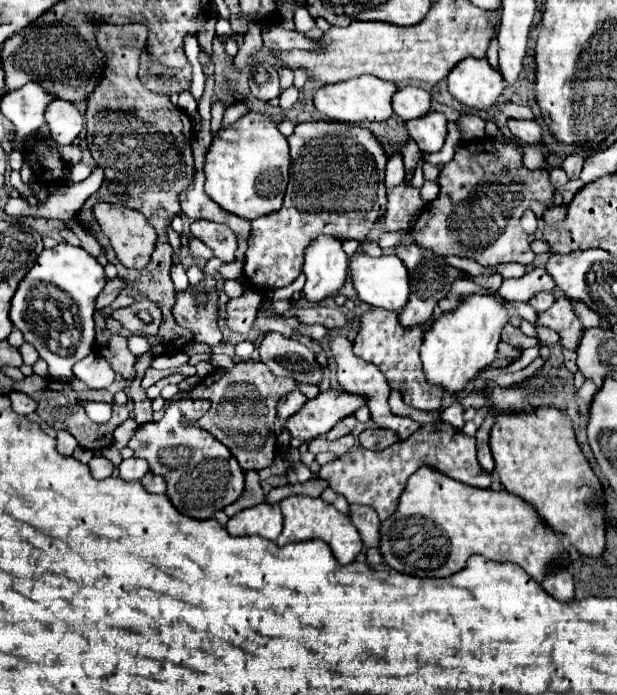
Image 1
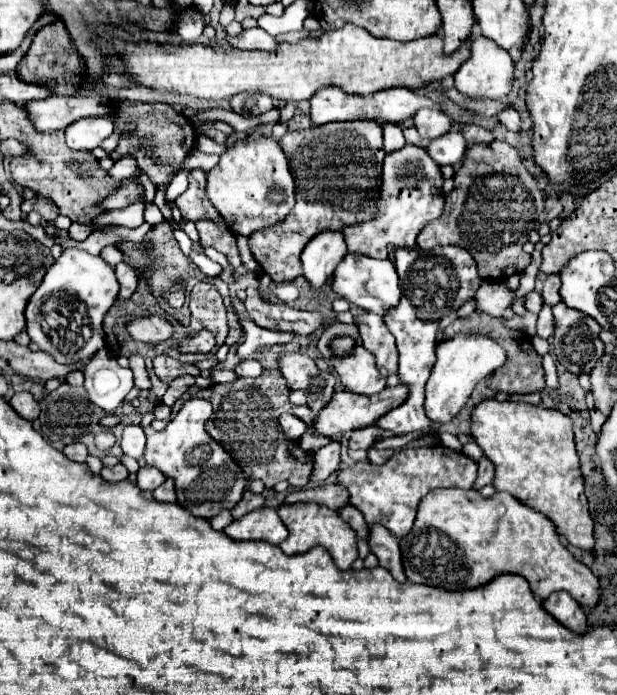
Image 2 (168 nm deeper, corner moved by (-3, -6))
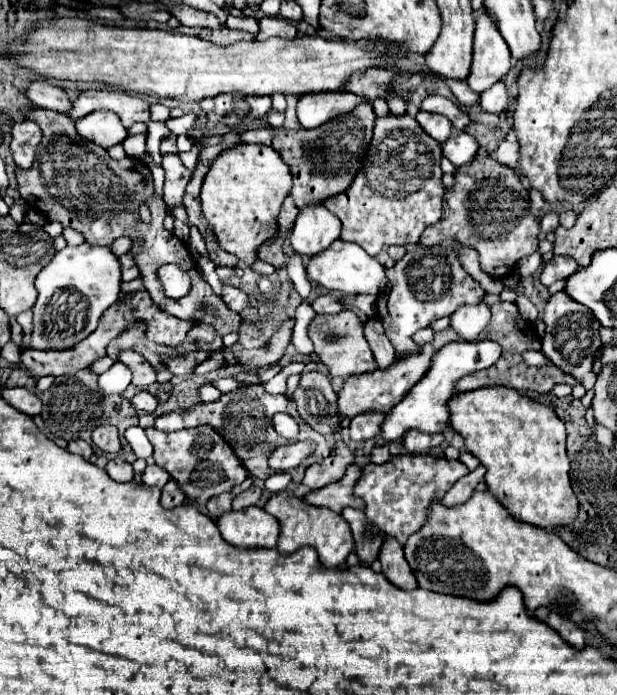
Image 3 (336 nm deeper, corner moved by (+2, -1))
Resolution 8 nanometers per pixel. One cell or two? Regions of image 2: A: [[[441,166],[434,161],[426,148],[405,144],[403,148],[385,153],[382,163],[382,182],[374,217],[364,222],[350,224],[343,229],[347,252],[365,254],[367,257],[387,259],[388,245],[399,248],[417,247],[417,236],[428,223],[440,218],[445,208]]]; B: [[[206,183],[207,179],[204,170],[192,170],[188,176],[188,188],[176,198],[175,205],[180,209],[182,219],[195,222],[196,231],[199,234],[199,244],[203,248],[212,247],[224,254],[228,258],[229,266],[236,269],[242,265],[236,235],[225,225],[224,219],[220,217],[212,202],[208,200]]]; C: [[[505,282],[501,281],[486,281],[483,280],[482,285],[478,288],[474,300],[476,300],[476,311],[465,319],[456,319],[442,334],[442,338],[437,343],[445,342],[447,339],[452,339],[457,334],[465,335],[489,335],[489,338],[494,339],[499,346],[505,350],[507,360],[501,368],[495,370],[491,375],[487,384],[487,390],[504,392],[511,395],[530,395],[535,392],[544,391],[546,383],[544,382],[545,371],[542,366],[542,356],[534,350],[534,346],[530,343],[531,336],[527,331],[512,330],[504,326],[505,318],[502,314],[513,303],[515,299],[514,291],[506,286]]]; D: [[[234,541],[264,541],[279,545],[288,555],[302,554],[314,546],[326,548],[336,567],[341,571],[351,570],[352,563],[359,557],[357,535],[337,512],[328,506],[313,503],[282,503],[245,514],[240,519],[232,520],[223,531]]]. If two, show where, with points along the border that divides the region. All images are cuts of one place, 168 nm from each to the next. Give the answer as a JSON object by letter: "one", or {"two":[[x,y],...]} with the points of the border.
{"A":"one","B":{"two":[[195,223],[203,218],[223,223]]},"C":{"two":[[476,311],[480,310],[489,316],[501,317]]},"D":{"two":[[276,506],[275,512],[288,530],[287,536],[278,544]]}}

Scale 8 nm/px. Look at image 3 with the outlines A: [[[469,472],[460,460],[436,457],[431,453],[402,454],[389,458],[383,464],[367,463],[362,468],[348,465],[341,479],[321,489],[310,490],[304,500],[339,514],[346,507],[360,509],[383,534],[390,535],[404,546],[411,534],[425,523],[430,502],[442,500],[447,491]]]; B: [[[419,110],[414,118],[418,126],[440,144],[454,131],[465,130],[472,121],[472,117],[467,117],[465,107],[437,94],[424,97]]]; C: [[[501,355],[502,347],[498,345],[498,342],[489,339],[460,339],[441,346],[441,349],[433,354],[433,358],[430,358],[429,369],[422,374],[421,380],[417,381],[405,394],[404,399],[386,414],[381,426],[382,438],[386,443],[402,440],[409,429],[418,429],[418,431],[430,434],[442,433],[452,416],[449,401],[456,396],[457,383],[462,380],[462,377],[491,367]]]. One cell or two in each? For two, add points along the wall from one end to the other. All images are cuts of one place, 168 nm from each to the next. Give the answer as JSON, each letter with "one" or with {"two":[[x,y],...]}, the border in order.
{"A":{"two":[[362,468],[361,474],[354,482],[352,489],[352,494],[361,500],[362,509]]},"B":{"two":[[420,110],[442,114],[450,122],[453,131]]},"C":"one"}

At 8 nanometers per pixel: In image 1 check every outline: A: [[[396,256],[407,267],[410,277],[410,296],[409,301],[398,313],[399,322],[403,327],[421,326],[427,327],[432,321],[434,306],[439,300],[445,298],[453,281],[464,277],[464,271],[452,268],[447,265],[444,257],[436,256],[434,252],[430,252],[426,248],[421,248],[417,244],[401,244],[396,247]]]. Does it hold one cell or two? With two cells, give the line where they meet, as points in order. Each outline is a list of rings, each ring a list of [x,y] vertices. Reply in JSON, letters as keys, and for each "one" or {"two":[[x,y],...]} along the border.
{"A":"one"}

